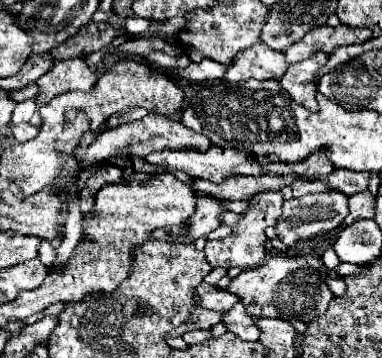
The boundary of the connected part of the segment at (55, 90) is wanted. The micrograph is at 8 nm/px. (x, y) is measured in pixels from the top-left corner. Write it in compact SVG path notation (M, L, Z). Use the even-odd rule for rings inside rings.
M65 59L65 61L55 61L51 71L47 71L47 75L39 77L37 87L39 89L37 98L37 110L35 115L31 117L31 125L41 127L41 117L39 117L39 109L47 99L53 99L55 95L61 95L65 91L89 91L95 85L95 75L93 71L87 67L87 63L83 59Z

